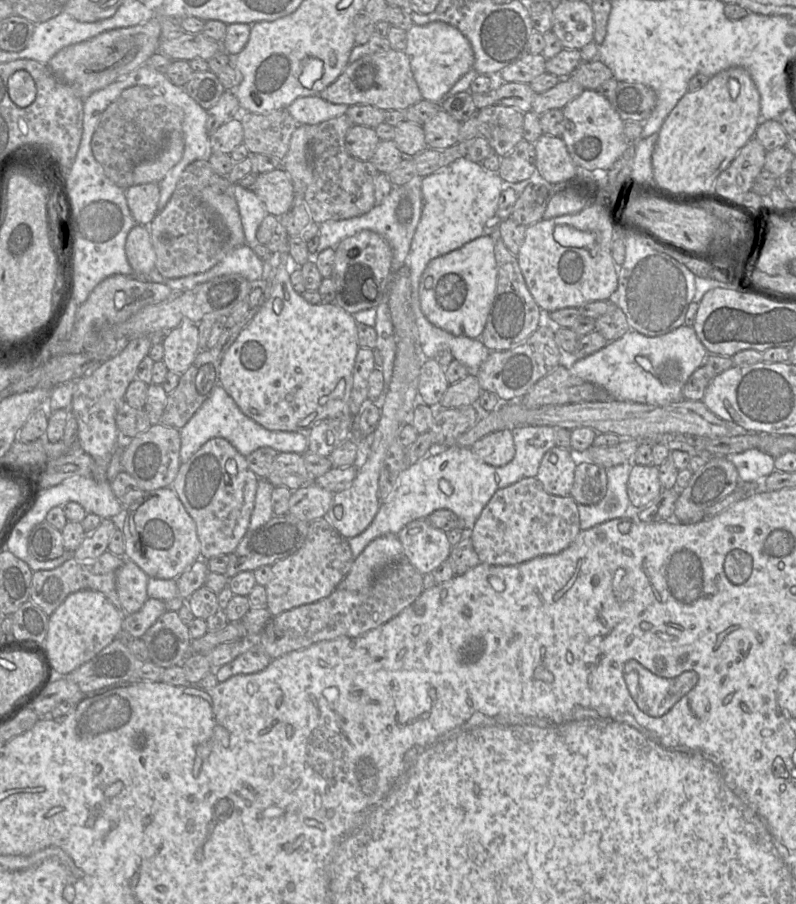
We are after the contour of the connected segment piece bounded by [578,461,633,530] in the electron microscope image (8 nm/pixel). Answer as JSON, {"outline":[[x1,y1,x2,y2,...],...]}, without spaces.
{"outline":[[625,461,607,468,607,492,604,498,593,505,578,504,581,530,588,530,609,520,624,517,631,504,627,485,632,465,633,461]]}

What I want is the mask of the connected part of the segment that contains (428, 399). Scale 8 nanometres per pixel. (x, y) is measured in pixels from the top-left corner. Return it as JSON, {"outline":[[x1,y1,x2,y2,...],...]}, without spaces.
{"outline":[[435,359,423,360,419,377,419,401,437,408,450,384,445,369]]}

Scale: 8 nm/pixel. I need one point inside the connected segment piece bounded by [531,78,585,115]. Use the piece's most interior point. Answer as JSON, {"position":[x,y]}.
{"position":[567,89]}

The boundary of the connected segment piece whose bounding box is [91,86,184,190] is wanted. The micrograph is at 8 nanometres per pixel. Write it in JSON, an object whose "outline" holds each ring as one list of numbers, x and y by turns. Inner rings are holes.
{"outline":[[133,86,125,89,103,112,93,134,91,148,95,159,101,164,106,176,117,186,126,190,133,184,133,171,142,162,154,159,163,147,166,137,173,131,182,131,183,110,168,103,163,96,154,93,147,86]]}

